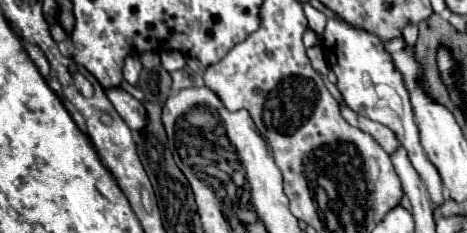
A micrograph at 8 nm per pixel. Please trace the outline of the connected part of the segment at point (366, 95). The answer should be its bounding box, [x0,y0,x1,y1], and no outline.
[323,20,445,204]

